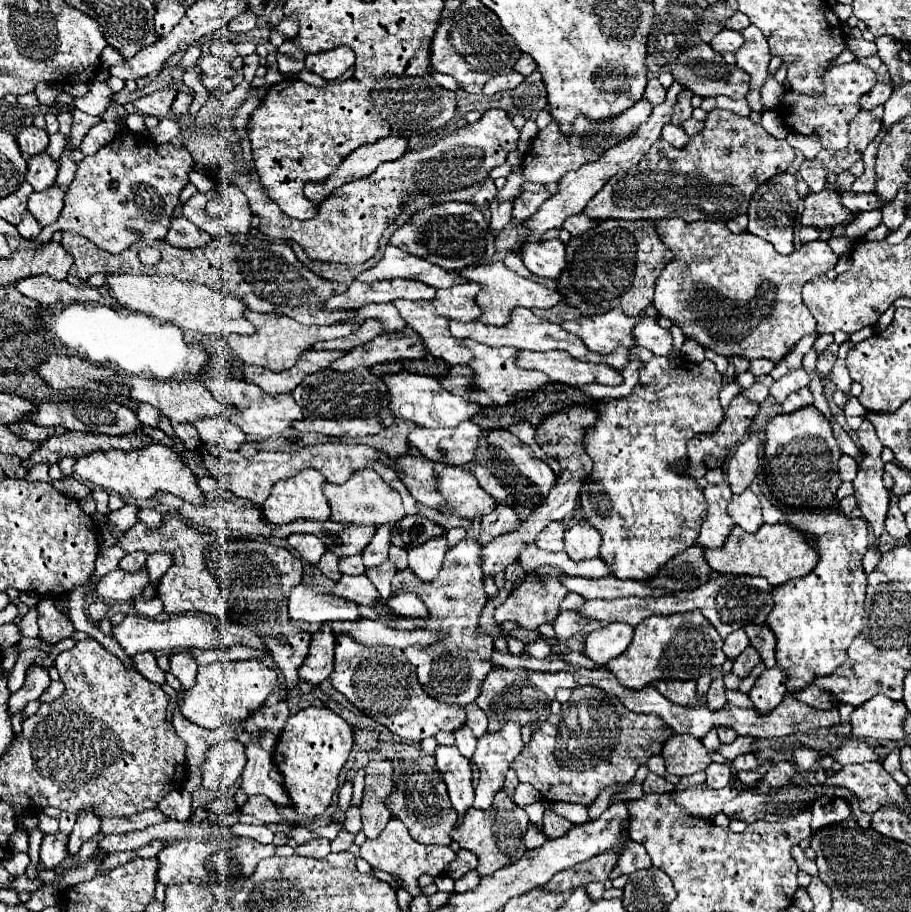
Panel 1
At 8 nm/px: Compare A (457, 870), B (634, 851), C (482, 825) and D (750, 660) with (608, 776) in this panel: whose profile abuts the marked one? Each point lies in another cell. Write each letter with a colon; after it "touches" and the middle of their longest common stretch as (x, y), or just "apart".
A: apart
B: apart
C: apart
D: apart

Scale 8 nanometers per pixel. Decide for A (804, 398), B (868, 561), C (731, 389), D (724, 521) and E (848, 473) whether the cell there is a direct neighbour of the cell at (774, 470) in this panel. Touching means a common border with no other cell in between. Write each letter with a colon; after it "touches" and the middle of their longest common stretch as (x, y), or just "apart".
A: touches (797, 408)
B: apart
C: apart
D: apart
E: touches (838, 468)

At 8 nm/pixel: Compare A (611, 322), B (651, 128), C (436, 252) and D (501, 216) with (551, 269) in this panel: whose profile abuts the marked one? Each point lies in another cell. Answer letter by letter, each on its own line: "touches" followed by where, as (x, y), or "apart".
A: apart
B: touches (533, 241)
C: apart
D: apart

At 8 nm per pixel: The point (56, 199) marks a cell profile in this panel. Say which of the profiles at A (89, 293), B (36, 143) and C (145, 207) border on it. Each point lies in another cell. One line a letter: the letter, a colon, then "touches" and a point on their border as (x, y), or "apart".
A: apart
B: apart
C: touches (61, 210)

